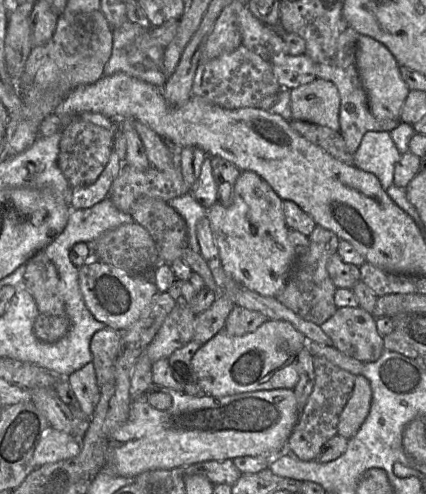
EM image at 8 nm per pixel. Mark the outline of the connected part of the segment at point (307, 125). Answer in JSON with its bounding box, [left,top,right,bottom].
[289,119,354,165]

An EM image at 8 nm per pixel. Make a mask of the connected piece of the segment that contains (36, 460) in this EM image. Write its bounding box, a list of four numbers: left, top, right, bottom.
[33,425,83,468]

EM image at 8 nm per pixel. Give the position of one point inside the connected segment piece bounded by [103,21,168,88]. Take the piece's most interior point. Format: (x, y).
(145, 64)

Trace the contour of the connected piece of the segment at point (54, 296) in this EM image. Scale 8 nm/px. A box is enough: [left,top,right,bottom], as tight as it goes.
[23,250,71,343]

